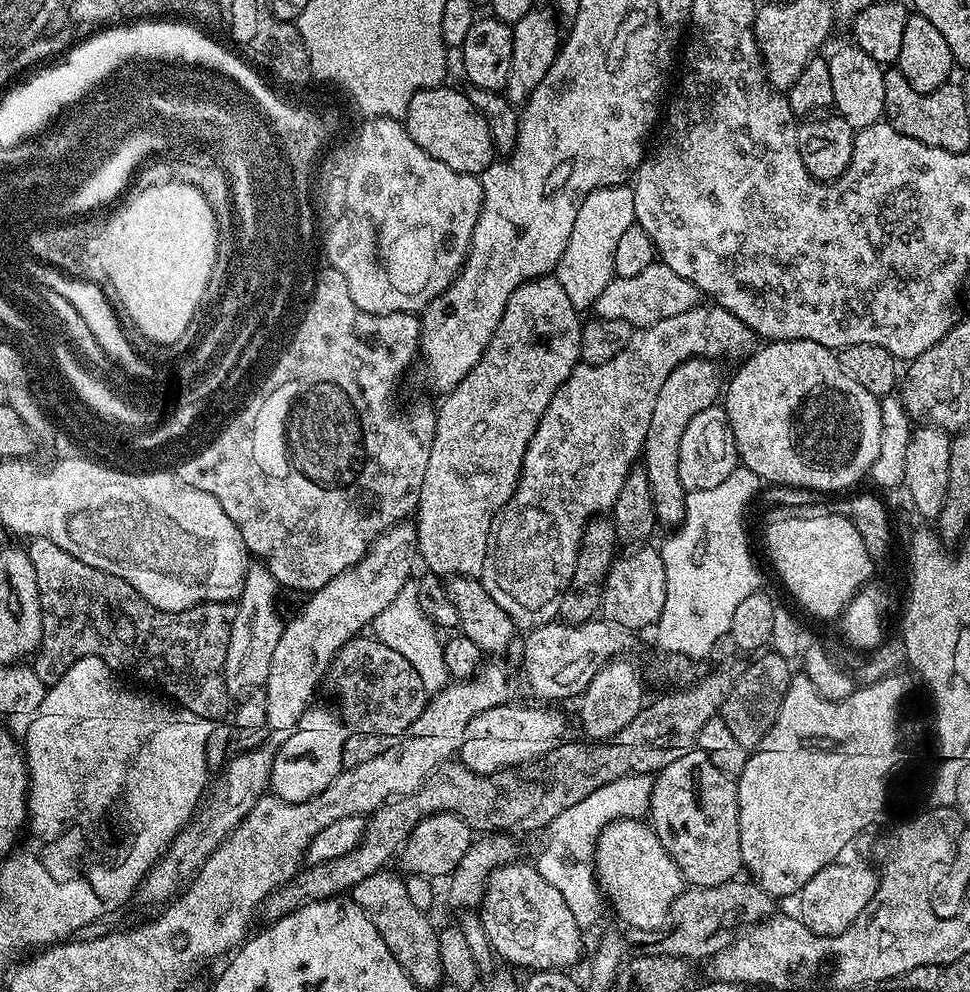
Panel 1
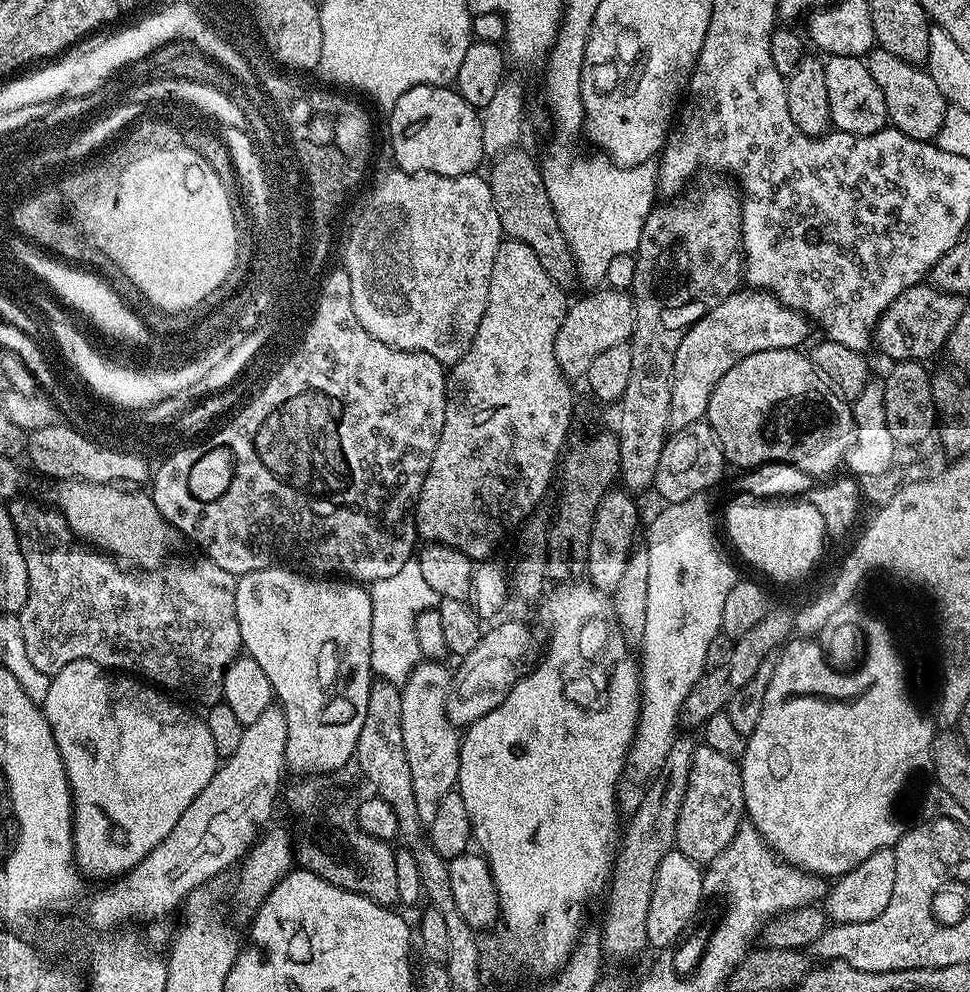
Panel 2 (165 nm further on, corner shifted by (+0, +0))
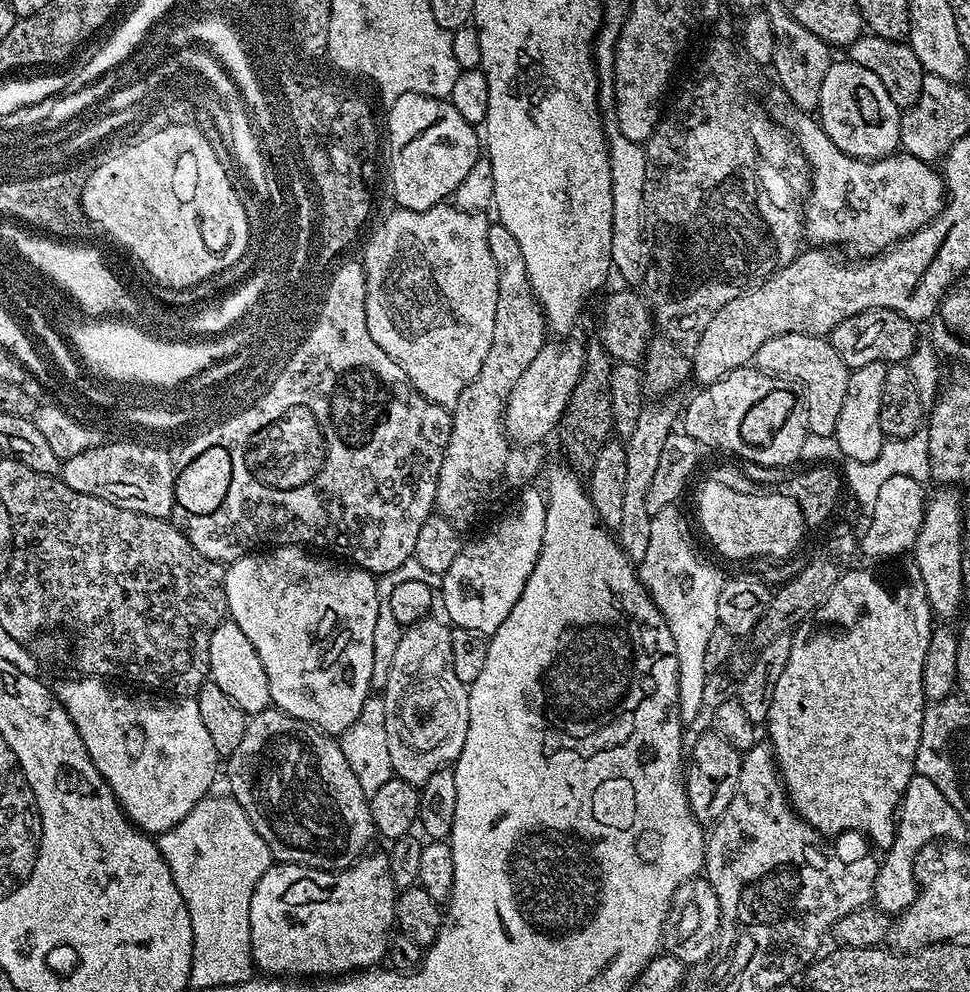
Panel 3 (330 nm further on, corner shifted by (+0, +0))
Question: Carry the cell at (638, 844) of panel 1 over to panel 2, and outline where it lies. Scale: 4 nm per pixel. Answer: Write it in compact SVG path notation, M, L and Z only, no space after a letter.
M679 850L670 851L666 854L666 858L662 858L662 866L658 866L654 894L650 898L650 910L646 918L646 934L653 949L656 947L656 950L663 950L673 947L685 935L684 927L697 919L704 904L703 881L701 865L686 858L686 854L682 854Z

